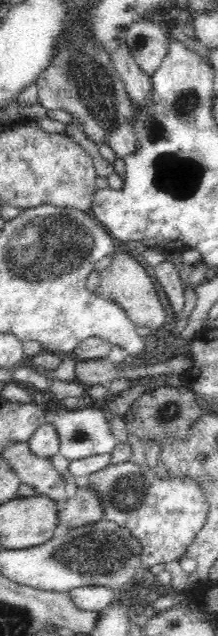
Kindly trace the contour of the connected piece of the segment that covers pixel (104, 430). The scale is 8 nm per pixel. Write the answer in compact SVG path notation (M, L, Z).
M86 404L76 410L70 411L59 410L59 408L53 409L53 411L44 409L44 412L45 421L55 427L57 435L59 436L59 453L71 462L93 455L109 453L118 443L109 426L110 414L101 405L94 406Z

